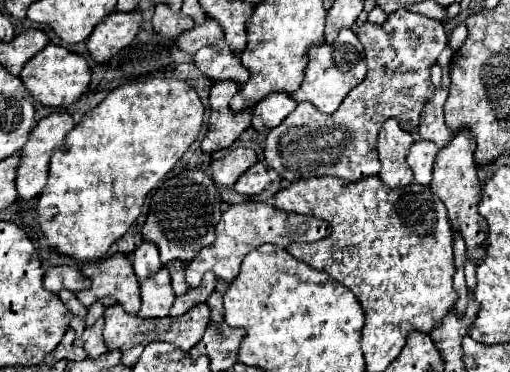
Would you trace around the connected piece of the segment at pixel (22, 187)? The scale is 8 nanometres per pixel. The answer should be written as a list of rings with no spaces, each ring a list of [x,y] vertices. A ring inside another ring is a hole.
[[[49,114],[39,120],[25,150],[21,150],[21,164],[17,170],[17,200],[37,198],[47,184],[47,170],[51,152],[61,146],[65,136],[73,130],[75,122],[69,114]]]

